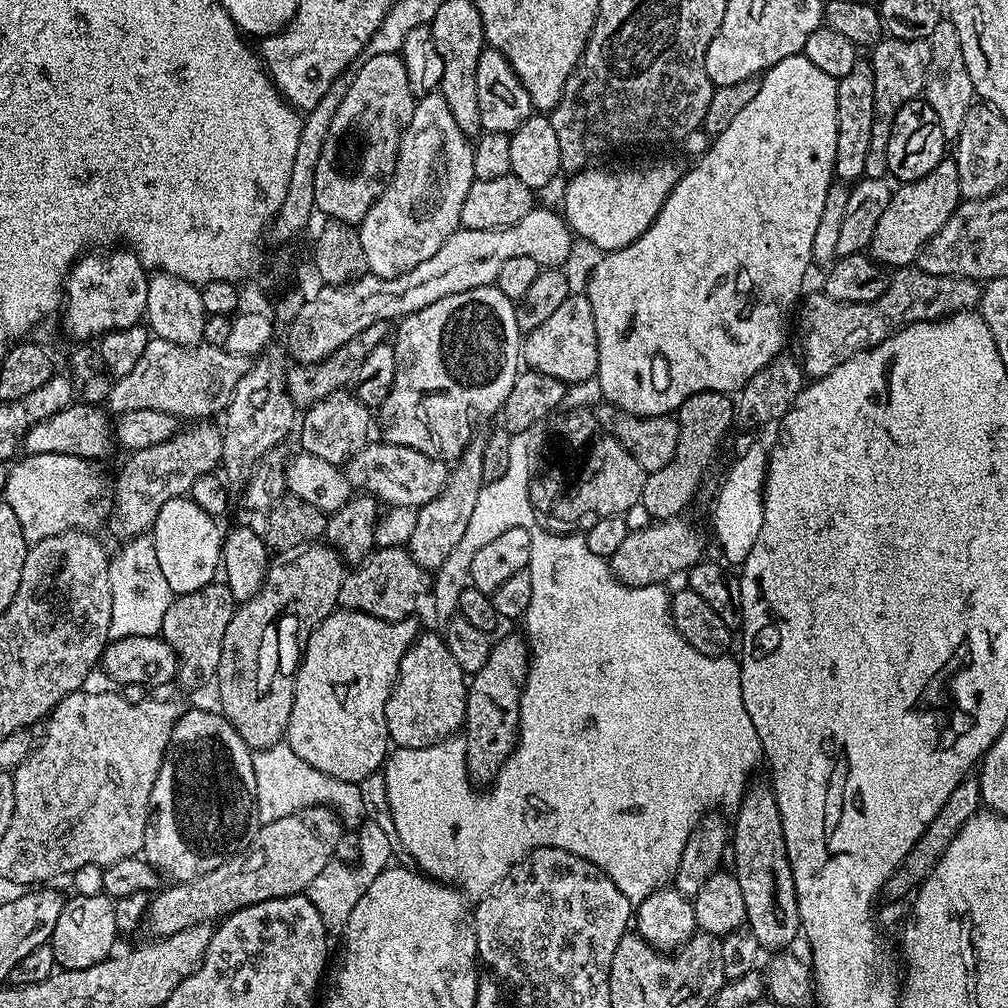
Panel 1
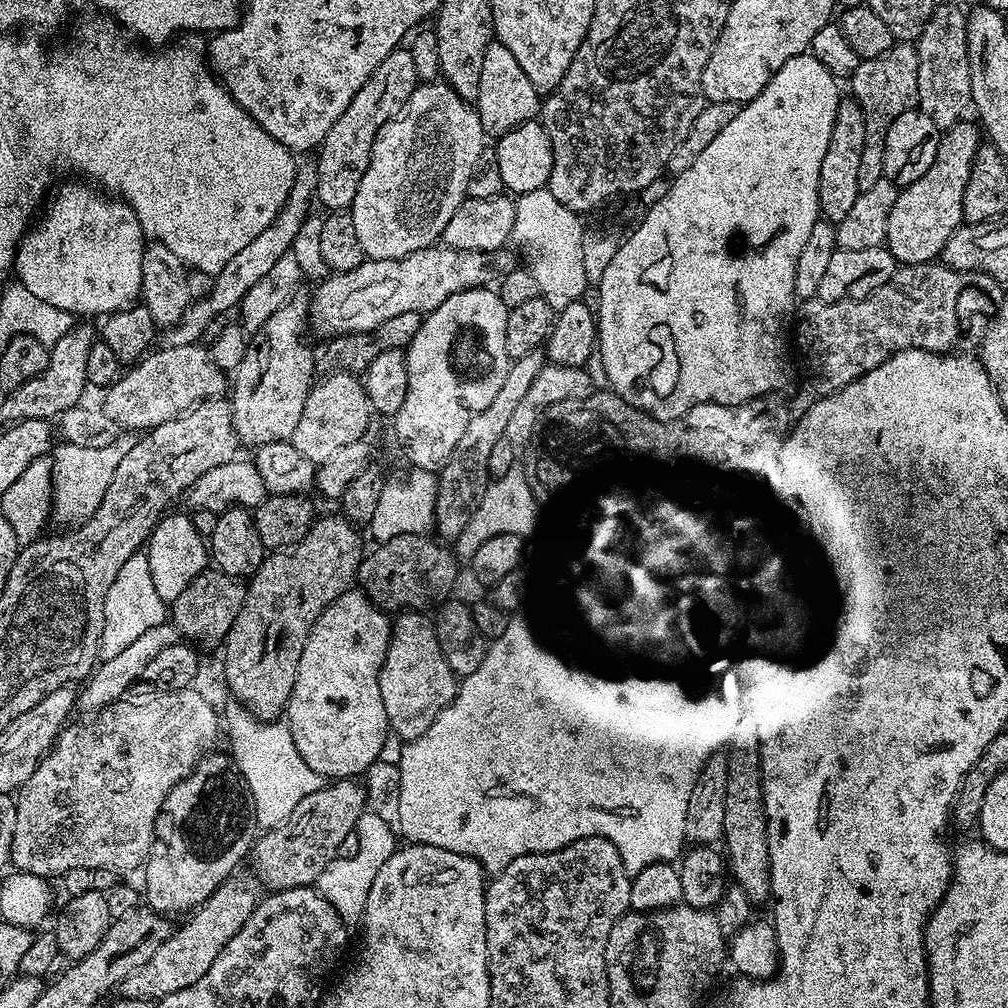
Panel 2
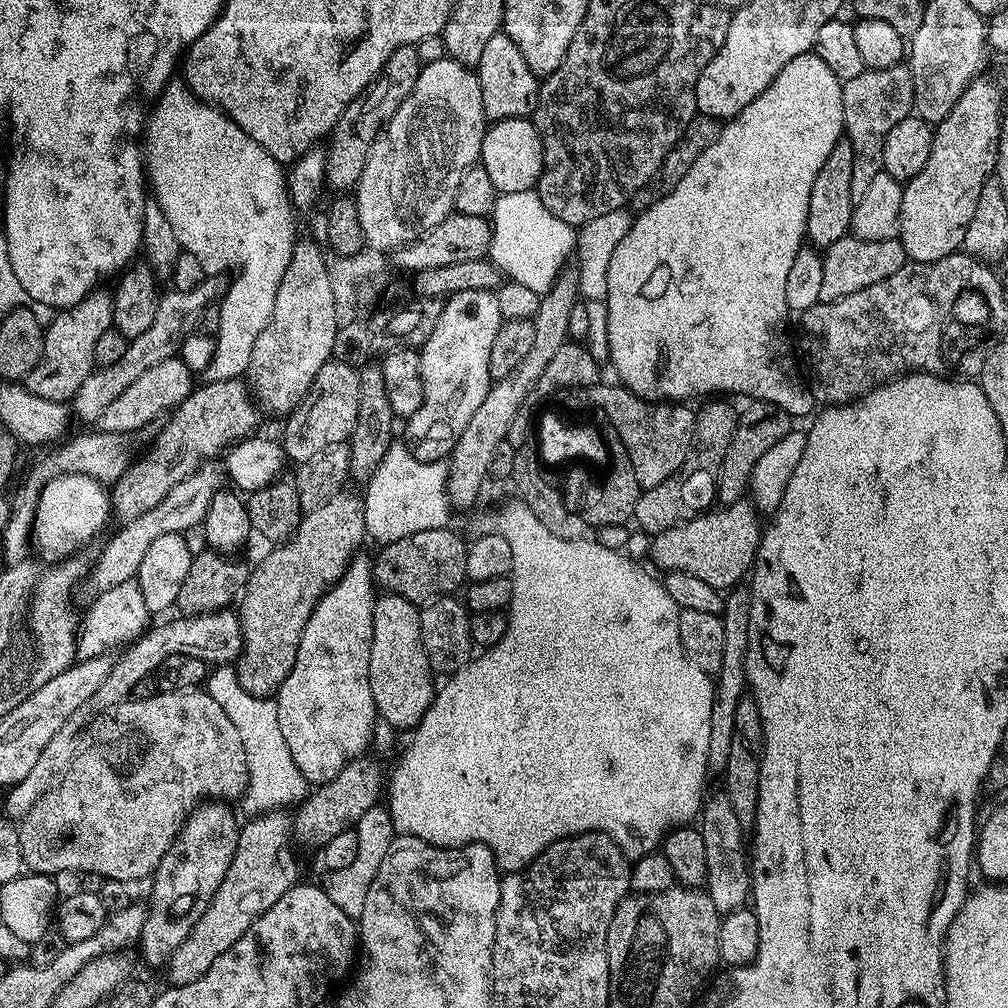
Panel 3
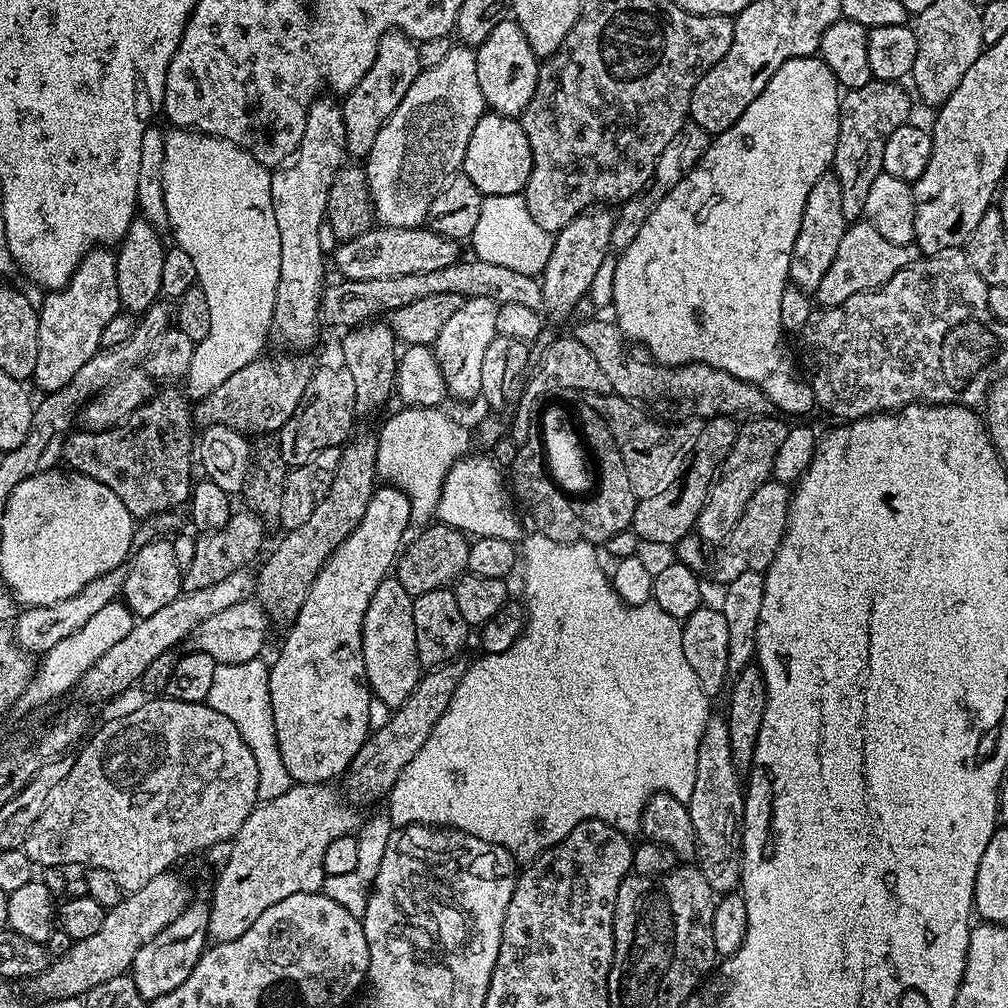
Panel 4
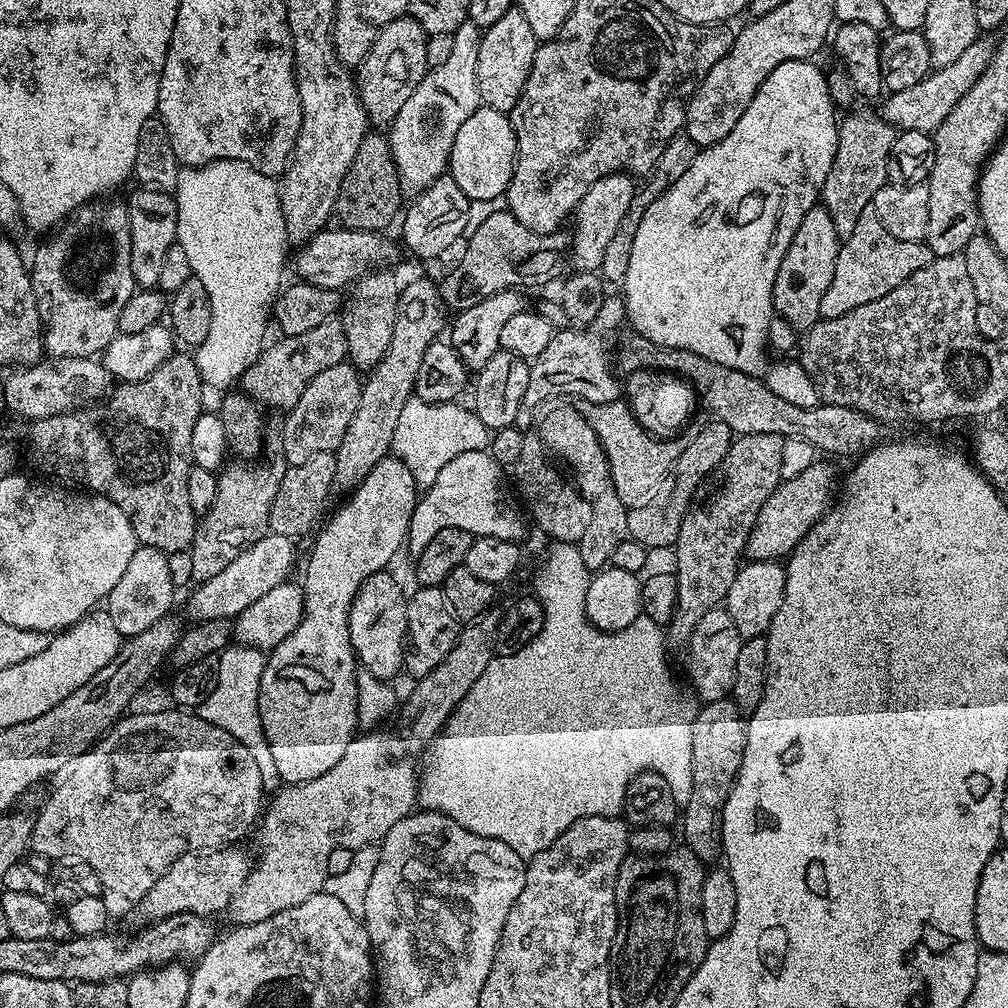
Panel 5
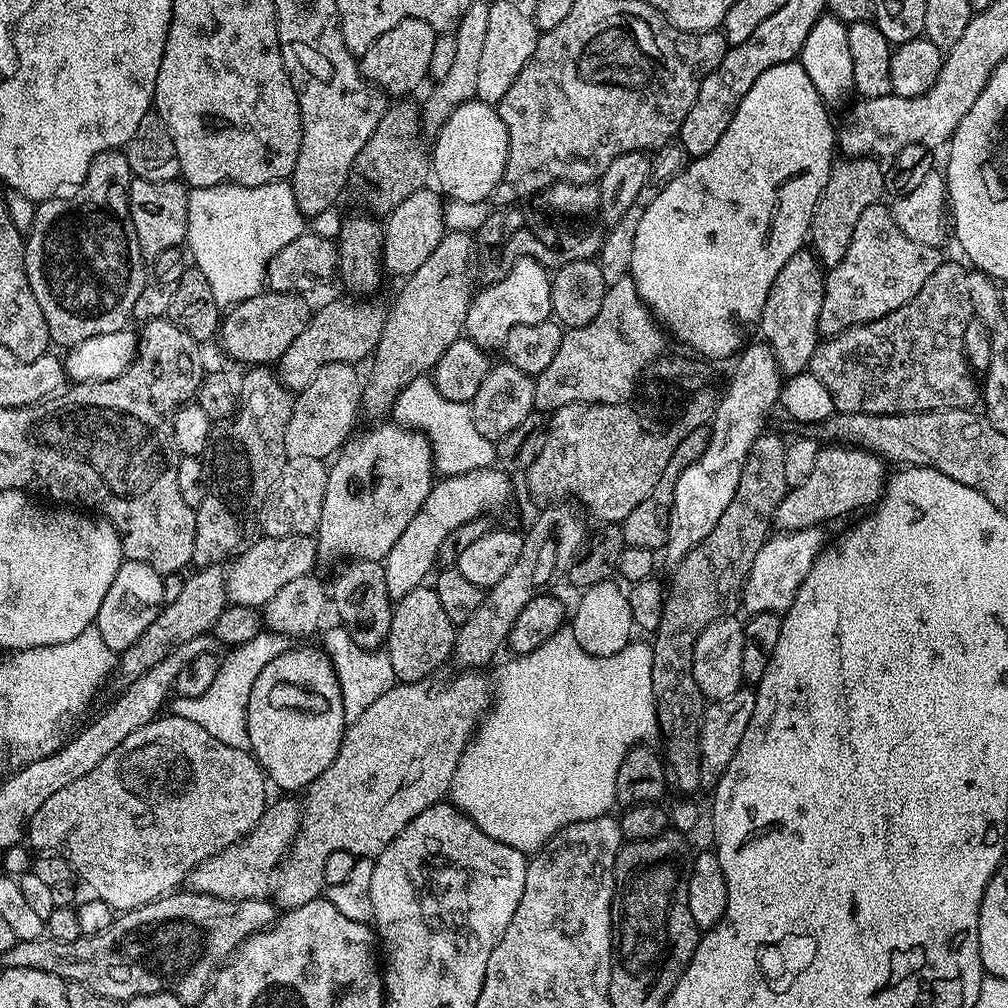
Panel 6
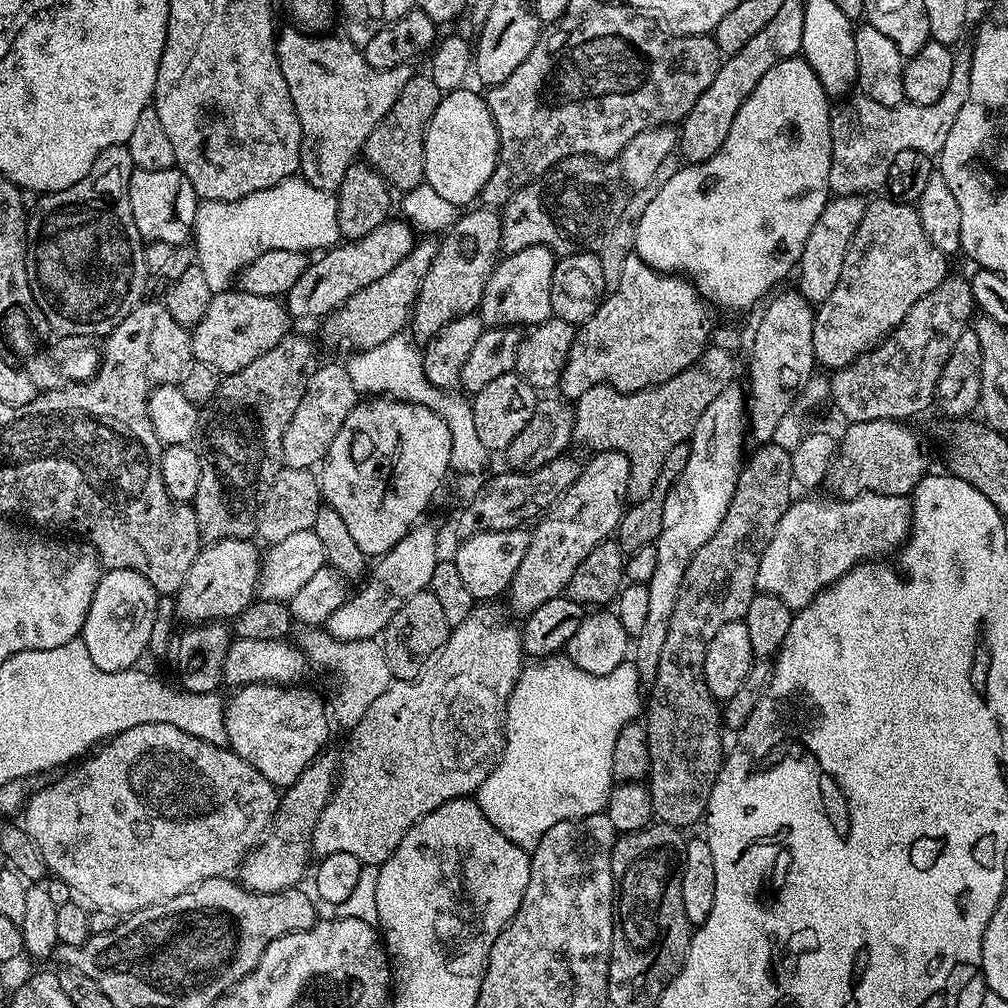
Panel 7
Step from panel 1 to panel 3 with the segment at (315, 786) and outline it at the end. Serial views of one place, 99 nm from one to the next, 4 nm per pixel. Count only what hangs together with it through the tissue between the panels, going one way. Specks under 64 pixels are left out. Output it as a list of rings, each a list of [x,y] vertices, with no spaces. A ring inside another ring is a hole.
[[[216,666],[208,673],[206,691],[222,710],[226,710],[226,718],[234,722],[238,734],[242,738],[242,746],[246,746],[246,766],[248,767],[248,785],[242,797],[247,815],[263,815],[287,809],[287,804],[299,805],[308,795],[310,785],[307,778],[294,766],[294,758],[290,758],[290,746],[286,746],[286,738],[282,738],[282,729],[278,723],[278,706],[275,699],[267,696],[255,696],[242,686],[238,680],[235,667]]]

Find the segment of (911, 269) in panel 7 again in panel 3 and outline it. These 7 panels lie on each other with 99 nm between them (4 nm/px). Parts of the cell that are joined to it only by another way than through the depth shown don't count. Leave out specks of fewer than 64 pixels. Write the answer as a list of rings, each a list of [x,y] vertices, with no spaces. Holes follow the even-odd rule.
[[[851,234],[838,238],[838,242],[823,249],[822,255],[824,262],[820,289],[821,304],[829,304],[850,294],[858,294],[858,290],[866,290],[866,286],[874,286],[874,282],[882,282],[882,278],[898,274],[898,270],[902,270],[902,266],[909,263],[906,250],[900,245],[899,239],[863,240]]]

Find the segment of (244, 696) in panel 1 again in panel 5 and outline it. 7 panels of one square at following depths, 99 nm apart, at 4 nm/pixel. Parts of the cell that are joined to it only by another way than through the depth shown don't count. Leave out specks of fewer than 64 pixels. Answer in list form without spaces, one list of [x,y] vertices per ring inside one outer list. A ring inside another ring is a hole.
[[[412,280],[409,284],[405,283],[403,285],[400,300],[396,304],[396,317],[394,318],[394,334],[390,334],[390,347],[386,350],[386,354],[382,358],[382,362],[378,362],[376,368],[371,369],[371,372],[367,375],[367,378],[361,383],[360,386],[360,397],[358,398],[358,410],[354,410],[354,418],[350,418],[350,426],[346,426],[346,434],[342,434],[342,442],[336,447],[334,453],[336,458],[336,484],[339,487],[344,487],[345,490],[351,490],[360,484],[362,478],[374,470],[374,466],[378,466],[378,462],[385,459],[392,451],[392,439],[394,438],[394,430],[398,426],[398,417],[402,415],[402,406],[406,406],[408,400],[413,399],[414,391],[416,388],[416,378],[418,376],[418,365],[422,362],[422,354],[426,354],[426,346],[430,346],[434,341],[441,339],[442,333],[440,331],[445,331],[446,320],[444,324],[444,312],[446,313],[445,305],[442,303],[442,292],[439,287],[436,288],[428,280]]]

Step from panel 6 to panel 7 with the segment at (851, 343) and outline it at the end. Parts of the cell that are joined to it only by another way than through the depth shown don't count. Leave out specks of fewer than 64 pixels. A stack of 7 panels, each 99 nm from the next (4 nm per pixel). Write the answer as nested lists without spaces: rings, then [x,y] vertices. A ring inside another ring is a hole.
[[[955,274],[945,276],[944,281],[937,288],[926,294],[926,298],[914,302],[910,314],[902,318],[900,325],[887,338],[859,356],[850,366],[831,373],[830,403],[832,402],[833,406],[845,416],[848,424],[871,420],[904,422],[907,421],[907,416],[916,416],[919,412],[926,411],[928,407],[933,407],[942,366],[946,366],[946,358],[950,358],[950,350],[954,350],[954,342],[958,342],[958,334],[966,331],[973,316],[971,283],[965,277],[963,280]]]

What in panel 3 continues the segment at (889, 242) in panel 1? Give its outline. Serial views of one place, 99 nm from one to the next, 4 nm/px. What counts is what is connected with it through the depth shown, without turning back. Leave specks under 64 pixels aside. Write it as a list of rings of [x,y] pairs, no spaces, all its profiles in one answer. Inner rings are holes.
[[[984,75],[973,78],[970,86],[962,90],[954,110],[935,125],[926,166],[904,184],[898,239],[909,261],[938,262],[938,258],[961,251],[966,226],[970,226],[974,206],[978,206],[978,194],[982,194],[982,186],[995,173],[1006,104],[999,82]]]

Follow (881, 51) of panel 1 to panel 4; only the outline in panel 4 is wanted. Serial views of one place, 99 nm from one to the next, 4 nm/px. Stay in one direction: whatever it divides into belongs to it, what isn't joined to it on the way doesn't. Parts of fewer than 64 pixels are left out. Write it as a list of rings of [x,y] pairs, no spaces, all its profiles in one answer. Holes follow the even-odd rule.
[[[872,79],[866,86],[849,88],[841,95],[834,175],[842,186],[842,214],[845,221],[856,222],[863,217],[866,193],[870,191],[874,178],[878,178],[878,174],[884,170],[882,153],[886,151],[886,138],[890,138],[898,126],[909,123],[908,111],[912,108],[913,97],[904,86],[894,80]]]

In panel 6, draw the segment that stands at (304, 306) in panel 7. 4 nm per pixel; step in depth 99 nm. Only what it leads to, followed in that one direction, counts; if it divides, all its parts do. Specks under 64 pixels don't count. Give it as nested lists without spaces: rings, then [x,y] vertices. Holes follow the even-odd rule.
[[[431,187],[420,188],[410,198],[406,198],[398,207],[389,212],[383,221],[384,230],[384,263],[383,271],[392,276],[407,278],[434,254],[438,242],[442,242],[446,231],[444,221],[445,201],[441,199],[435,191],[431,192]]]

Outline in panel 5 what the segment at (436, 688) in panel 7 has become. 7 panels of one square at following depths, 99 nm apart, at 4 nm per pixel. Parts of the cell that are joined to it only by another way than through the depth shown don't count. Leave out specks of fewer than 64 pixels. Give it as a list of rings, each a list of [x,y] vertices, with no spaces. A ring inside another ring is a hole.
[[[357,734],[352,737],[350,746],[346,746],[346,754],[342,754],[342,758],[338,758],[337,764],[330,766],[330,770],[326,770],[326,774],[318,774],[318,778],[314,778],[310,782],[290,784],[281,787],[279,791],[275,793],[277,796],[274,797],[272,801],[270,801],[271,799],[267,801],[266,807],[259,817],[258,827],[254,832],[254,837],[256,836],[256,848],[260,853],[255,853],[254,863],[251,865],[251,872],[246,878],[245,884],[239,892],[234,894],[233,900],[229,902],[226,909],[226,916],[229,916],[229,918],[233,920],[231,922],[233,925],[239,926],[241,924],[262,922],[266,918],[270,918],[282,910],[288,910],[290,906],[298,906],[298,902],[306,902],[306,898],[314,898],[314,894],[323,891],[324,880],[329,876],[327,872],[327,859],[333,850],[337,850],[339,847],[355,850],[368,845],[375,845],[377,842],[383,841],[384,835],[390,830],[390,826],[394,826],[394,822],[402,822],[402,818],[412,815],[418,804],[417,769],[415,767],[412,769],[404,760],[392,760],[391,754],[388,753],[388,744],[382,737],[372,736],[376,734],[364,735],[368,736]]]

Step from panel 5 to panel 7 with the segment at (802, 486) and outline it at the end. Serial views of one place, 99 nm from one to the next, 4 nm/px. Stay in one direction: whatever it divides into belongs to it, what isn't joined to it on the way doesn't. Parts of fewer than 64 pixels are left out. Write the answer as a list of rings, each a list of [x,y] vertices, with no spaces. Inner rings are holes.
[[[871,420],[848,424],[839,437],[826,488],[833,497],[853,500],[862,494],[911,497],[923,476],[929,475],[928,456],[920,440],[899,420]]]

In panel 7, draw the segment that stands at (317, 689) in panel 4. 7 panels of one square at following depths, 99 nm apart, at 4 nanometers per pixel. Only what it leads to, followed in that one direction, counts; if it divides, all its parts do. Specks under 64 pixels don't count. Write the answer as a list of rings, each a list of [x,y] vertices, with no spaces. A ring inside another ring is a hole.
[[[364,398],[354,406],[354,410],[350,410],[350,414],[346,418],[344,428],[338,430],[338,438],[334,438],[334,442],[330,446],[324,463],[318,472],[320,481],[320,491],[322,500],[325,505],[334,510],[338,510],[338,514],[346,521],[346,526],[350,530],[350,538],[354,538],[354,542],[358,542],[358,550],[362,550],[365,556],[369,558],[379,558],[384,553],[396,545],[411,528],[421,523],[424,511],[428,508],[428,503],[436,496],[436,491],[440,488],[440,483],[447,476],[450,476],[450,430],[446,426],[446,422],[434,410],[430,410],[421,404],[407,404],[404,400],[393,400],[391,398]],[[247,684],[243,688],[233,691],[230,699],[224,705],[224,725],[226,726],[226,734],[228,735],[227,747],[231,748],[234,754],[238,754],[238,758],[242,758],[250,766],[254,766],[254,770],[258,770],[258,774],[262,774],[262,778],[266,778],[270,783],[276,785],[277,789],[283,790],[288,788],[302,774],[302,770],[306,770],[306,766],[310,766],[310,762],[320,755],[324,744],[328,740],[328,720],[330,724],[330,716],[324,713],[324,704],[312,692],[303,692],[300,686],[281,686],[279,684]]]

